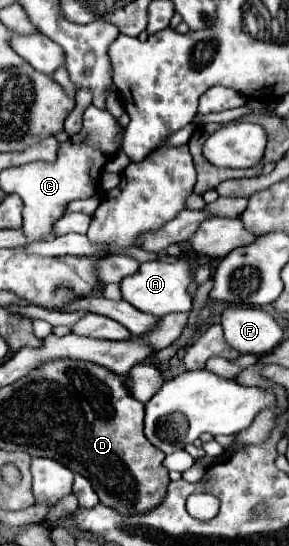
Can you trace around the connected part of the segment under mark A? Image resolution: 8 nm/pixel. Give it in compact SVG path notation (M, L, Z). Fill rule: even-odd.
M180 256L178 262L144 262L136 274L122 280L122 296L126 302L138 310L154 316L166 316L170 312L190 312L192 298L188 292L190 282L194 280L194 260Z

